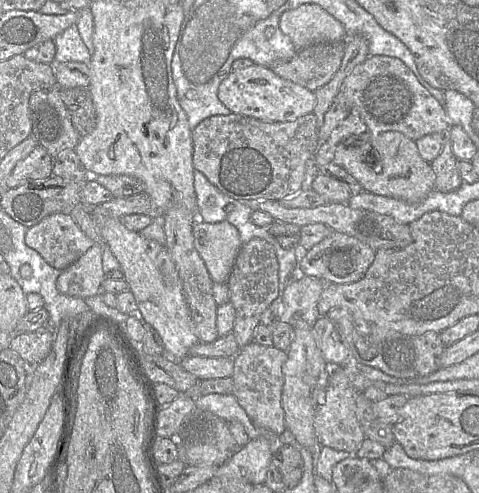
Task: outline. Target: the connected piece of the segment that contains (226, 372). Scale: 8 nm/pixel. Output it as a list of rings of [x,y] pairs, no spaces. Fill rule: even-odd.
[[[188,355],[178,361],[180,366],[199,380],[231,377],[234,360],[230,357],[202,357]]]

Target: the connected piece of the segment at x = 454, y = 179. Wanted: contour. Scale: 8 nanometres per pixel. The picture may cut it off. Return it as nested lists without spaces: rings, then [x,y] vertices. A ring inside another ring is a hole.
[[[448,139],[445,140],[440,154],[430,163],[430,166],[435,175],[435,189],[441,192],[451,192],[462,185],[458,160]]]

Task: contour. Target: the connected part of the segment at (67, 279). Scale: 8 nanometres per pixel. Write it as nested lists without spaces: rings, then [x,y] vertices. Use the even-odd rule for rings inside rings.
[[[95,243],[77,261],[61,271],[56,280],[56,288],[60,293],[83,300],[100,294],[105,279],[103,244]]]

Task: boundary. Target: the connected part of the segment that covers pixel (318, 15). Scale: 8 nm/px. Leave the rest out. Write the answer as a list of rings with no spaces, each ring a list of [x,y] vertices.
[[[305,4],[284,12],[279,28],[297,51],[319,43],[345,42],[348,38],[343,25],[316,4]]]

